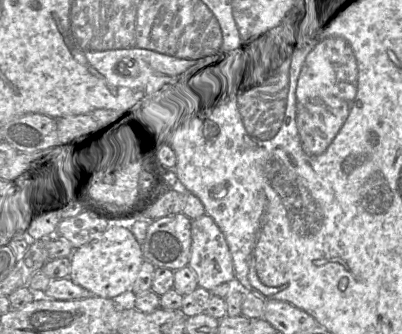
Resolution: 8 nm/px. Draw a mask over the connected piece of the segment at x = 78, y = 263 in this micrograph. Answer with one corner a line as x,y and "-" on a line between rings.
114,225
75,249
69,277
95,296
114,299
132,289
144,256
141,244
126,226

